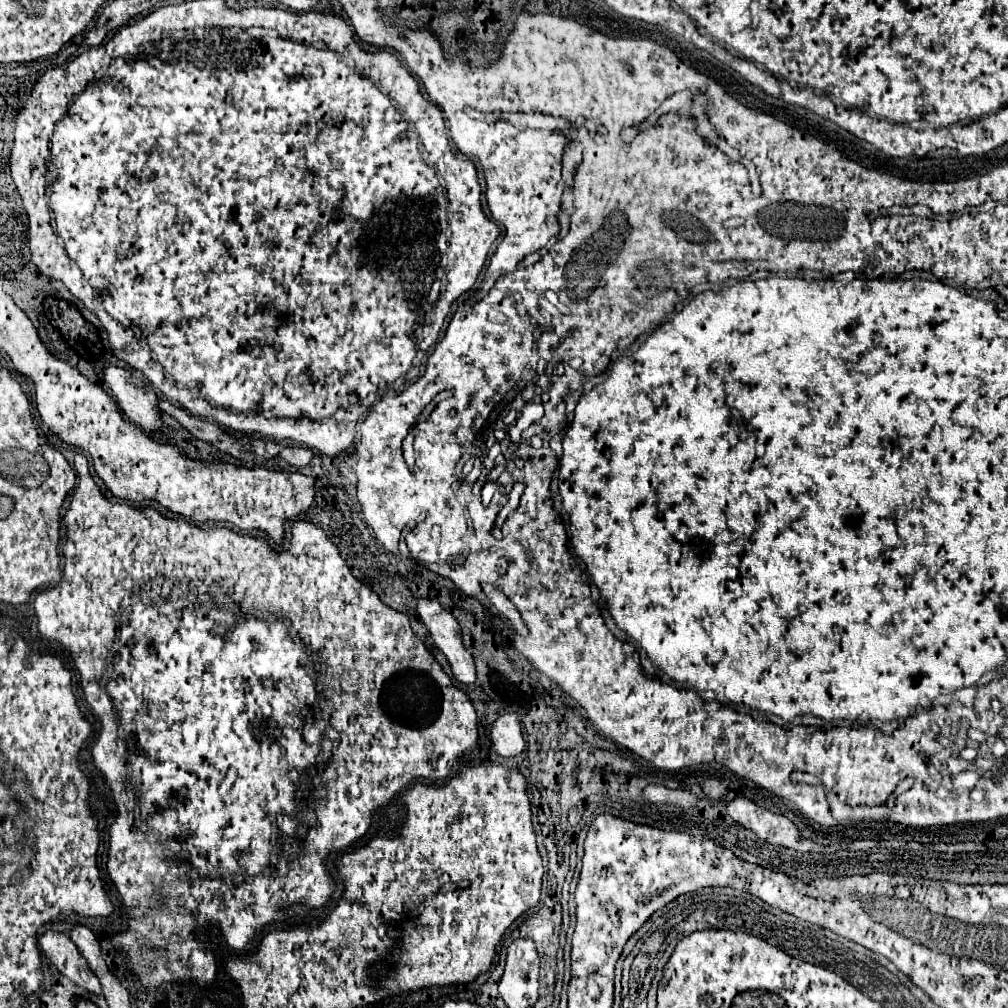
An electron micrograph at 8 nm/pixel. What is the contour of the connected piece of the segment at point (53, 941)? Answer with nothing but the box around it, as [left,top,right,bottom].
[38,930,102,994]

